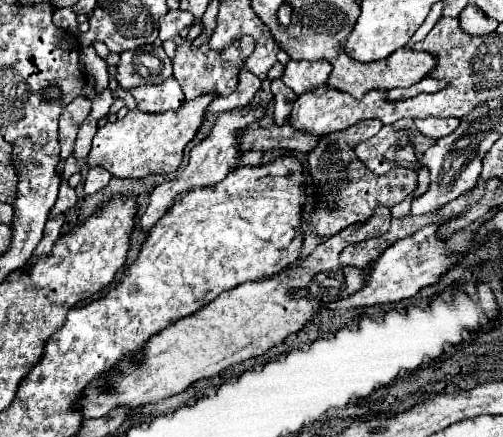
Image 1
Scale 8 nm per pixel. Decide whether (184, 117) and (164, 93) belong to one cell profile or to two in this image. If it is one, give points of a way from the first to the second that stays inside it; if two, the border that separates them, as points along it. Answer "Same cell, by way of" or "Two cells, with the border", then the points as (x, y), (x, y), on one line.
Two cells, with the border (137, 110), (143, 111), (147, 114), (162, 114), (166, 113), (166, 111), (178, 110), (186, 99)

